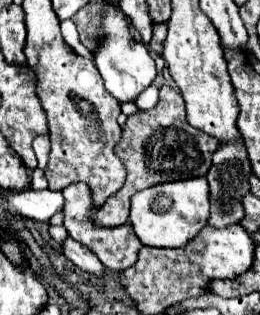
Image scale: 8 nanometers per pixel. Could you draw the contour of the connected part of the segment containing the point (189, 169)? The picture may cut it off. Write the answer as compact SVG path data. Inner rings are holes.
M168 85L160 87L158 105L150 111L138 111L128 117L122 139L116 143L116 155L126 167L124 185L106 199L106 203L96 211L94 223L100 227L120 227L128 221L130 199L134 193L154 187L158 183L182 181L192 177L202 177L208 173L212 155L218 149L218 141L202 131L196 131L186 123L186 107L184 99L178 91Z

